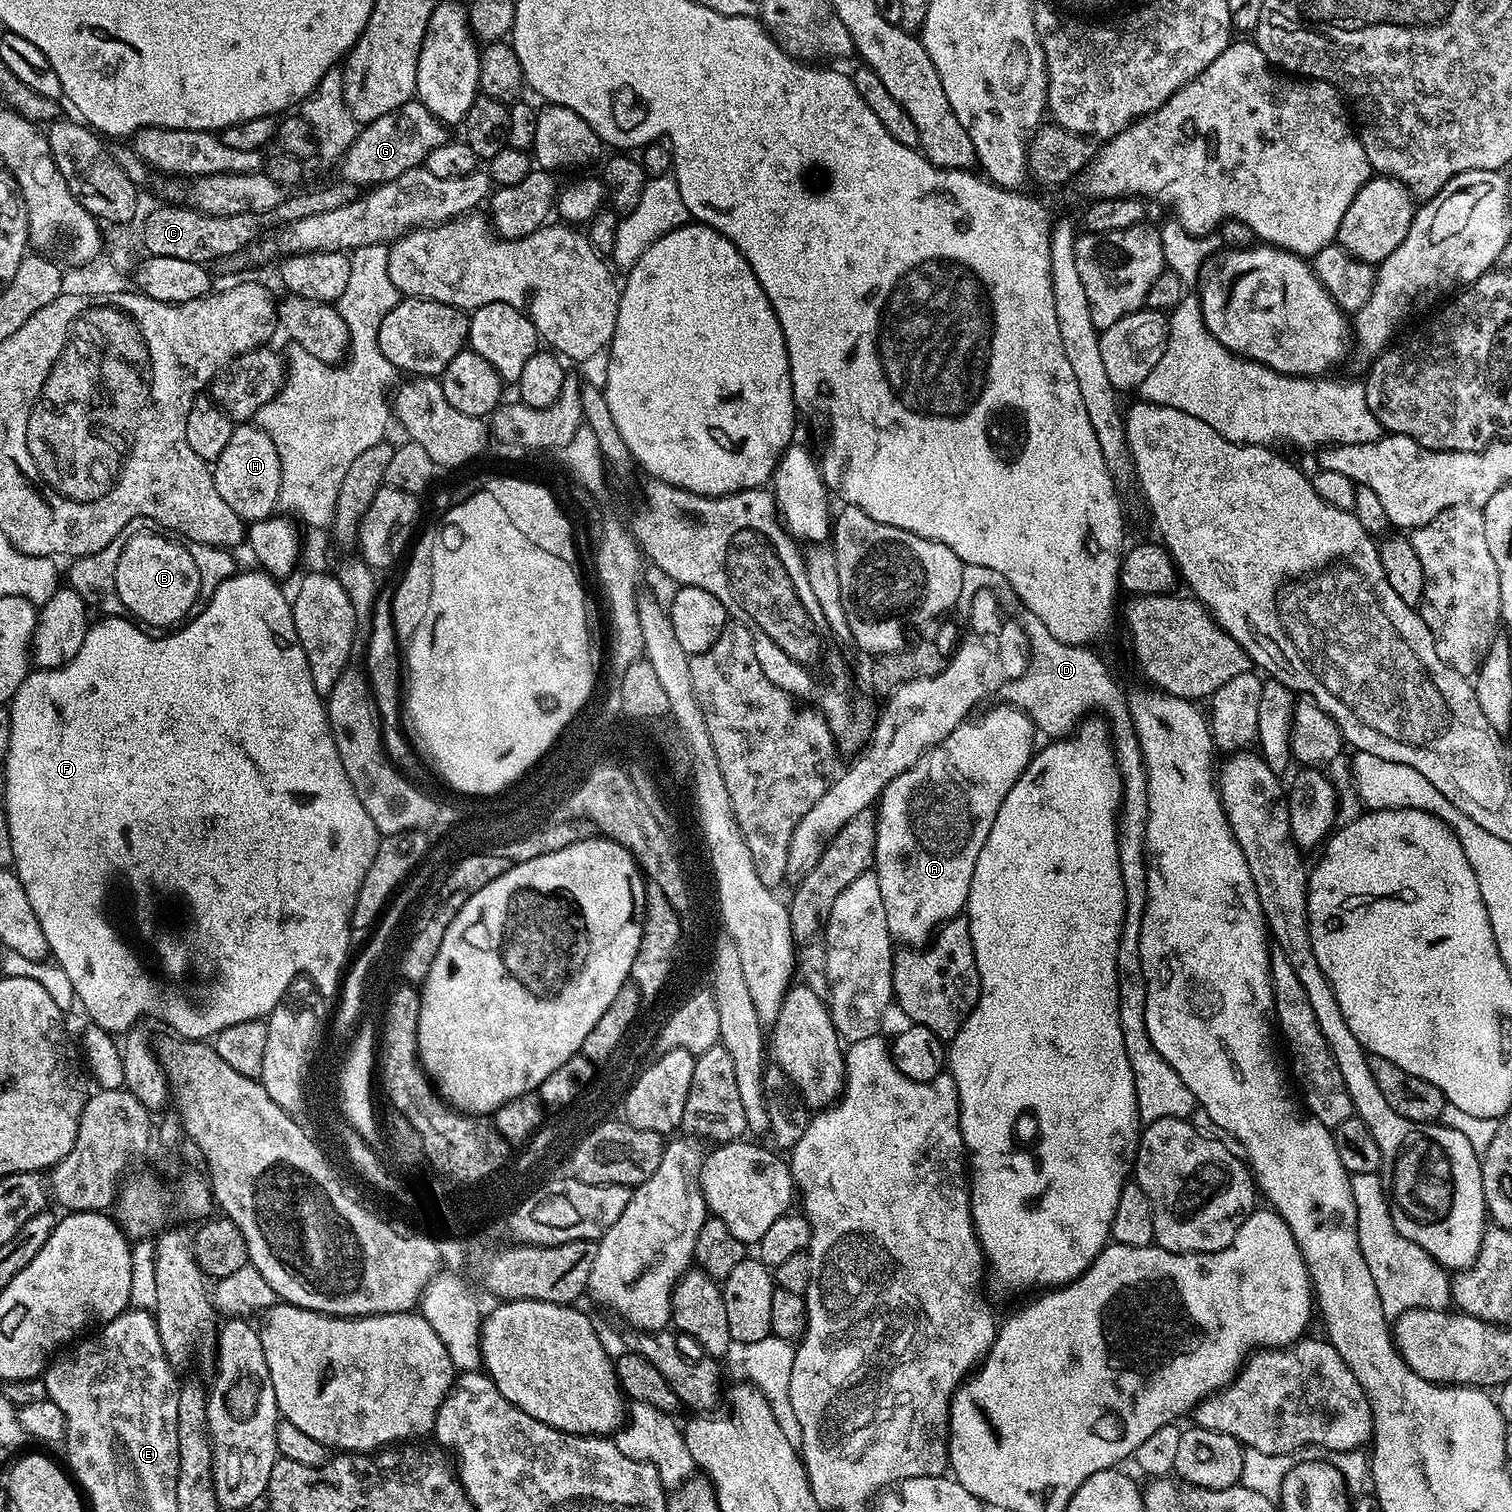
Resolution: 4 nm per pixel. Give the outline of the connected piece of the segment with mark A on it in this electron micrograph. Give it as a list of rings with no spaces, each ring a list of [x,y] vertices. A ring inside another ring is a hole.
[[[1004,702],[998,704],[977,720],[965,720],[941,744],[928,749],[910,770],[898,774],[898,778],[885,786],[875,805],[876,841],[871,863],[885,910],[885,926],[897,945],[923,945],[944,921],[965,911],[970,878],[974,878],[974,862],[978,862],[986,834],[994,826],[998,806],[1002,806],[1010,786],[1014,786],[1034,755],[1034,725],[1027,714]]]

